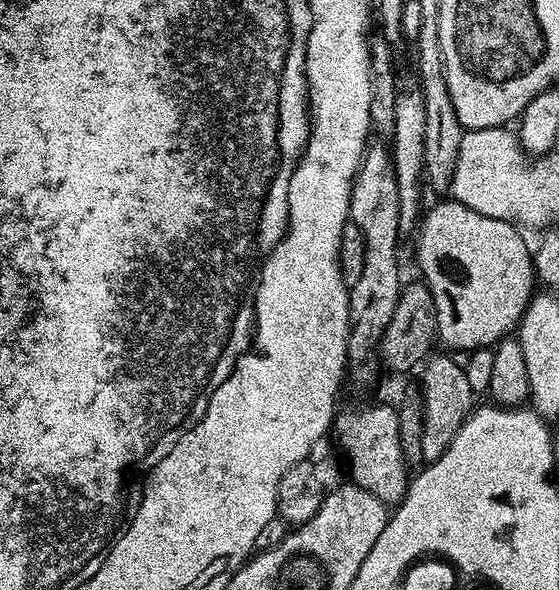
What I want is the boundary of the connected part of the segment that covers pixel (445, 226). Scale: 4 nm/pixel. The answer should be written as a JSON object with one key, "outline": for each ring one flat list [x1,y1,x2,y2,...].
{"outline":[[448,201,449,203,437,203,433,208,426,210,420,216,419,230,415,235,417,241,417,267,421,270,420,278,429,287,431,297,434,298,435,313,437,314,437,332,440,342,446,343,454,352,462,351,468,353,475,351,479,347,492,348,502,339,506,338,520,324,530,299,535,294,535,272,534,272,534,256,531,254,531,247,525,244,525,239,520,235,522,232,518,230,514,224,508,223,506,219,496,219,495,217,483,217,483,213,475,213,475,209,467,209,467,205,456,201]]}

